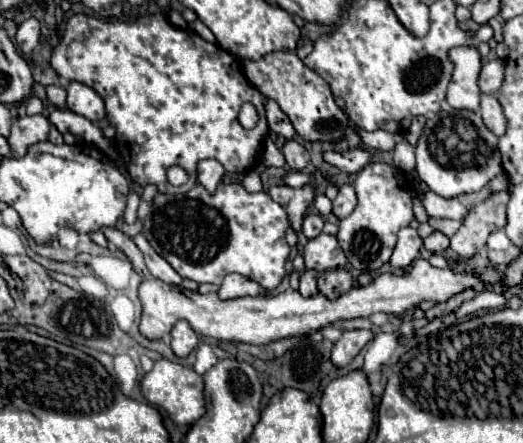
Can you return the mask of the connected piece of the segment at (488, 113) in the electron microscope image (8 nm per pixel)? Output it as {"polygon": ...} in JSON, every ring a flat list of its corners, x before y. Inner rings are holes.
{"polygon":[[482,95,480,101,480,115,484,119,484,125,494,133,494,135,502,135,506,131,506,119,502,113,502,107,498,103,498,99,494,95]]}

